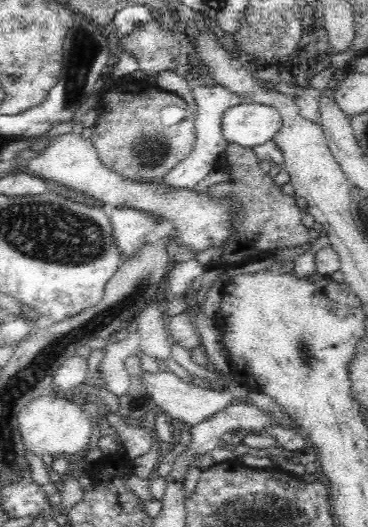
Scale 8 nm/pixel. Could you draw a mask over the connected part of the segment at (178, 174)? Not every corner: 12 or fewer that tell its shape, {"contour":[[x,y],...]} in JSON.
{"contour":[[195,84],[195,148],[162,184],[193,189],[229,144],[222,116],[247,103],[219,85]]}

